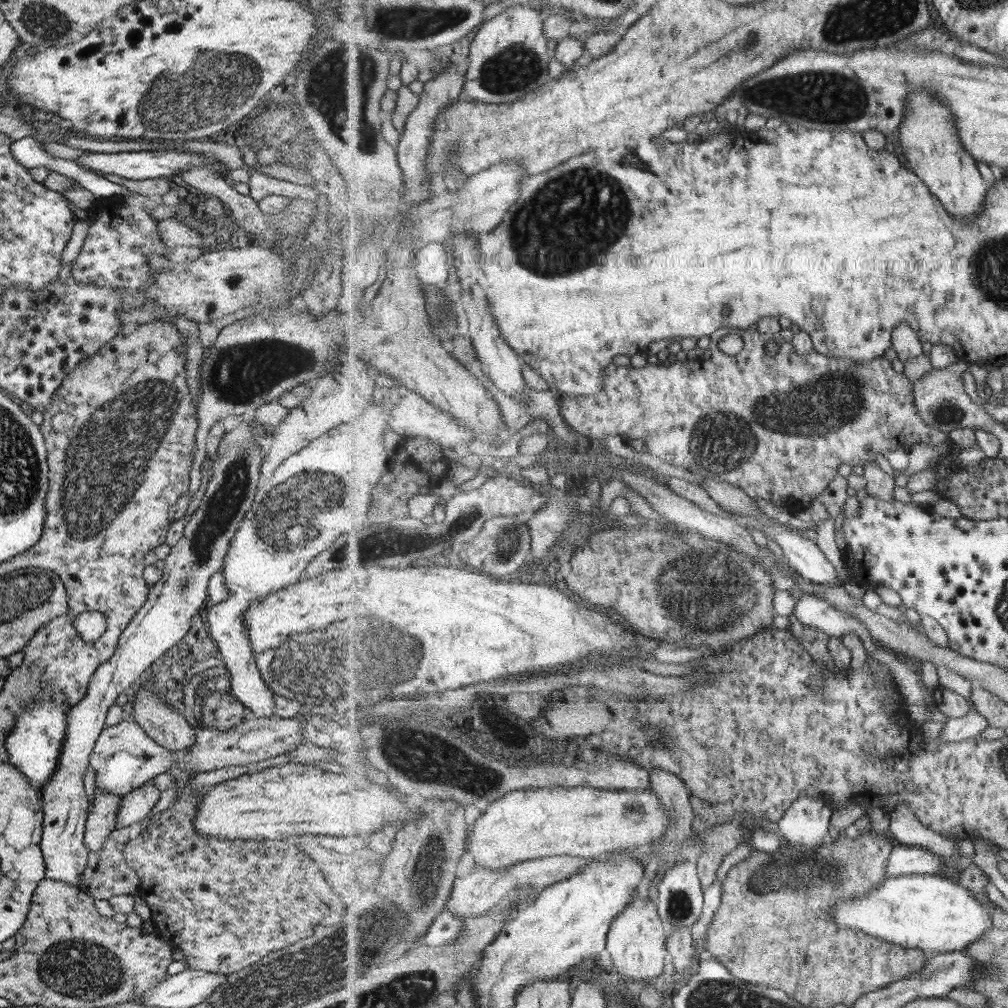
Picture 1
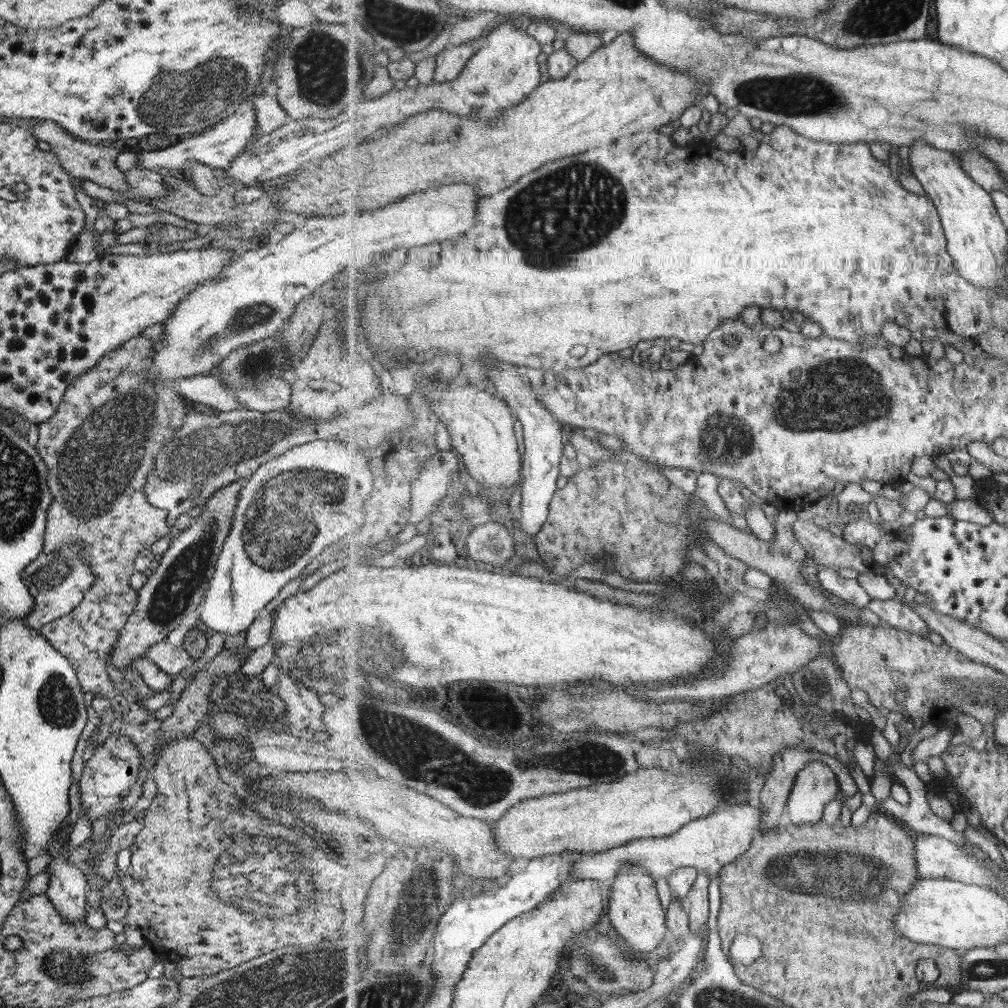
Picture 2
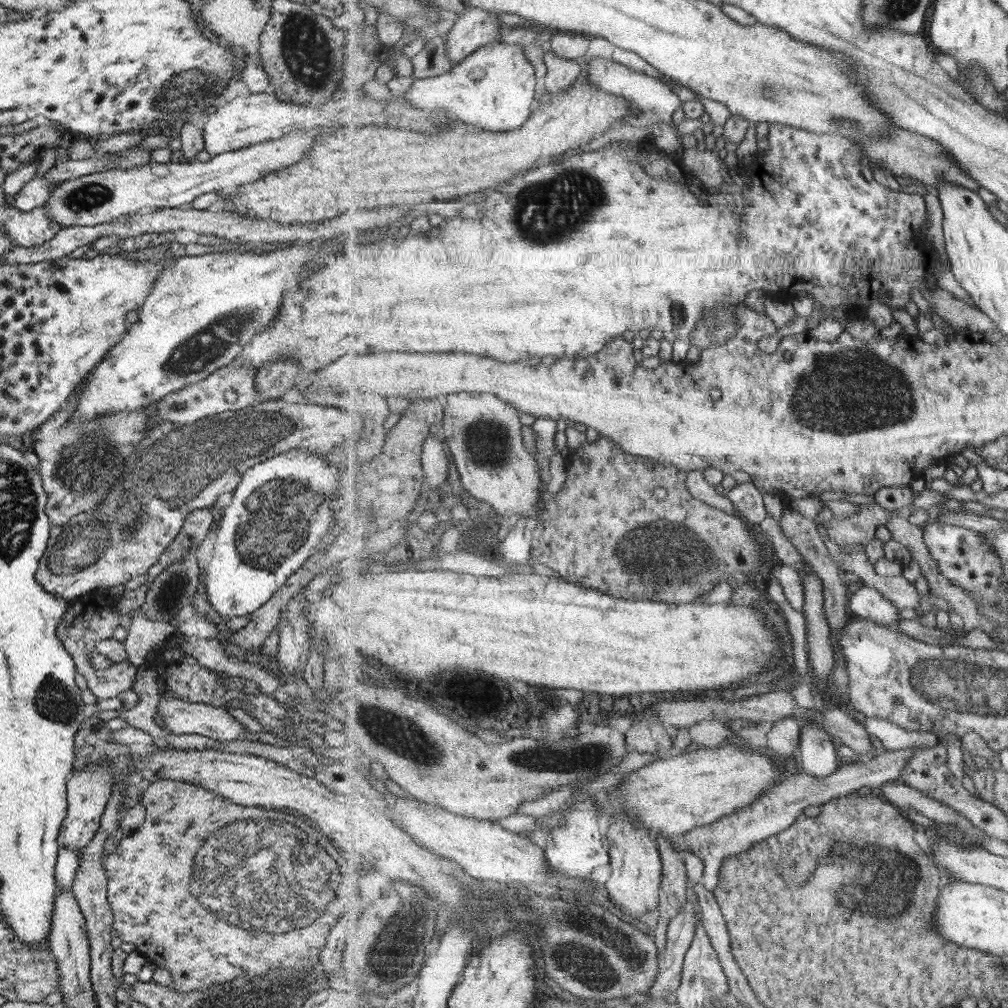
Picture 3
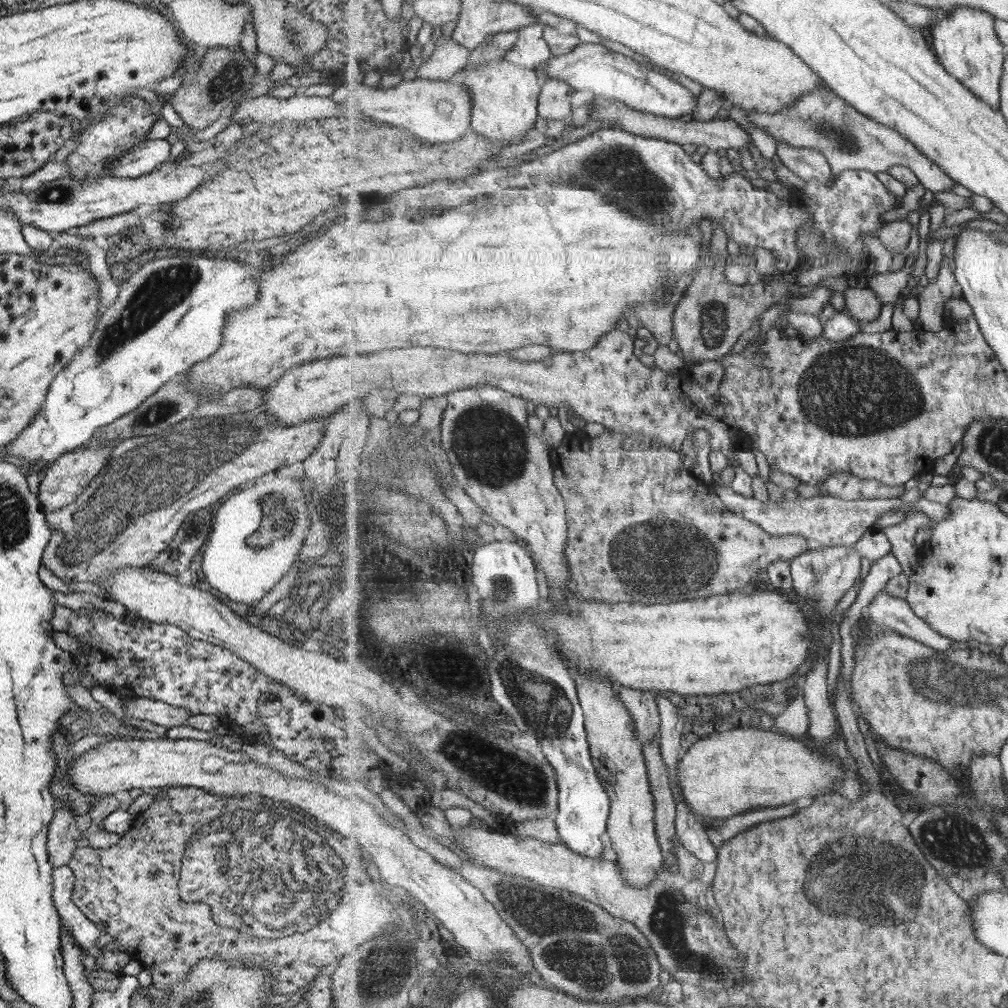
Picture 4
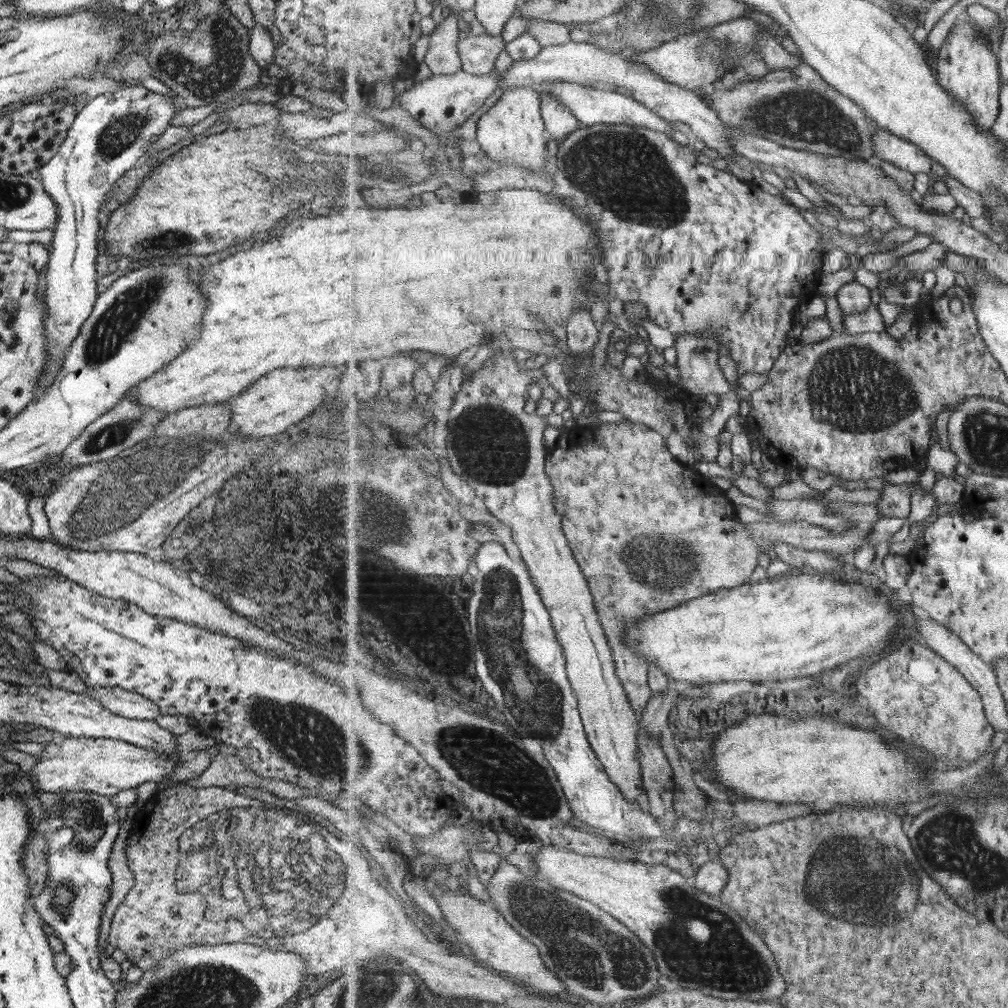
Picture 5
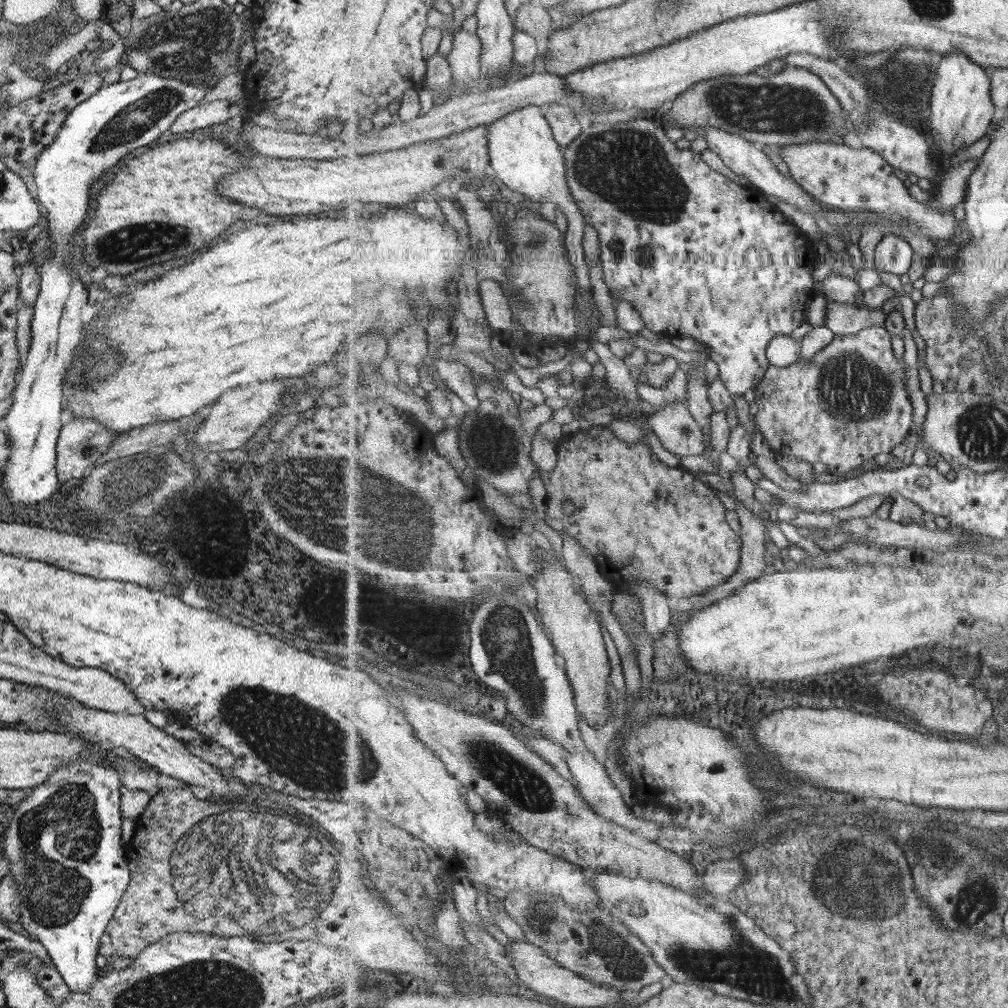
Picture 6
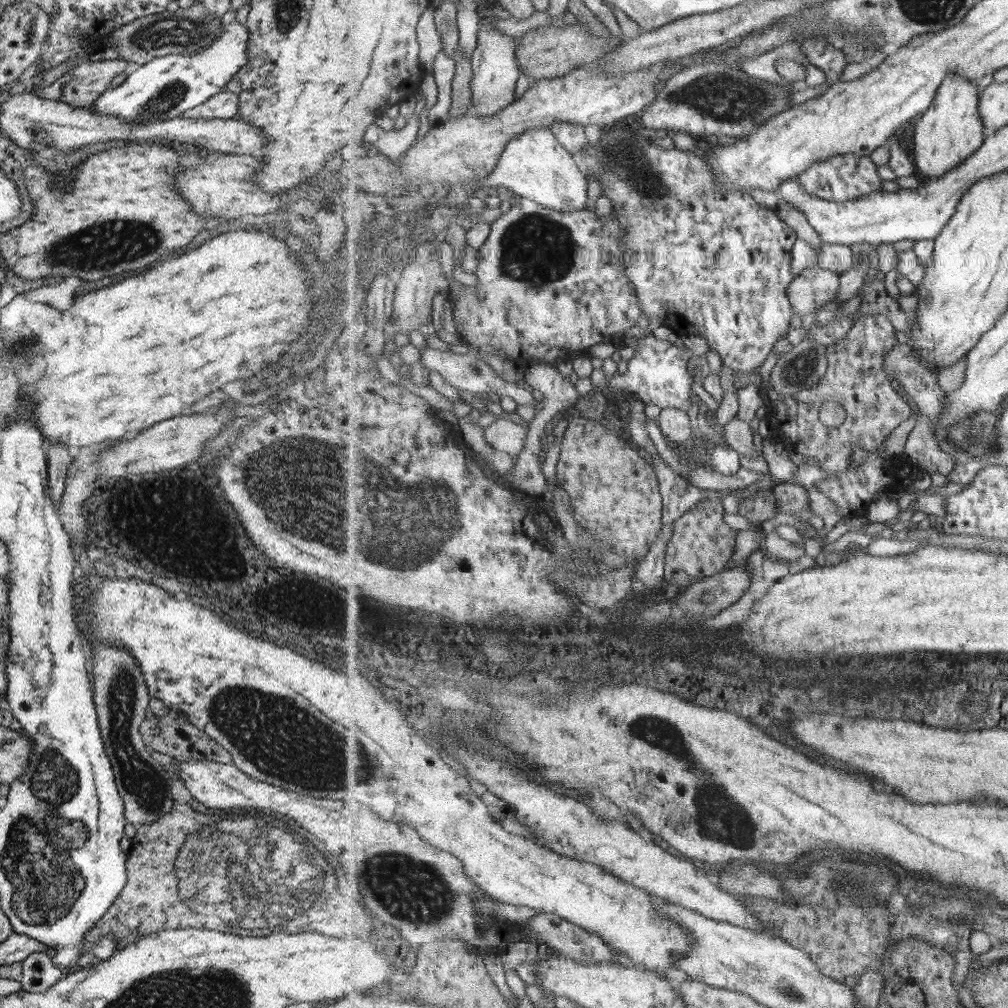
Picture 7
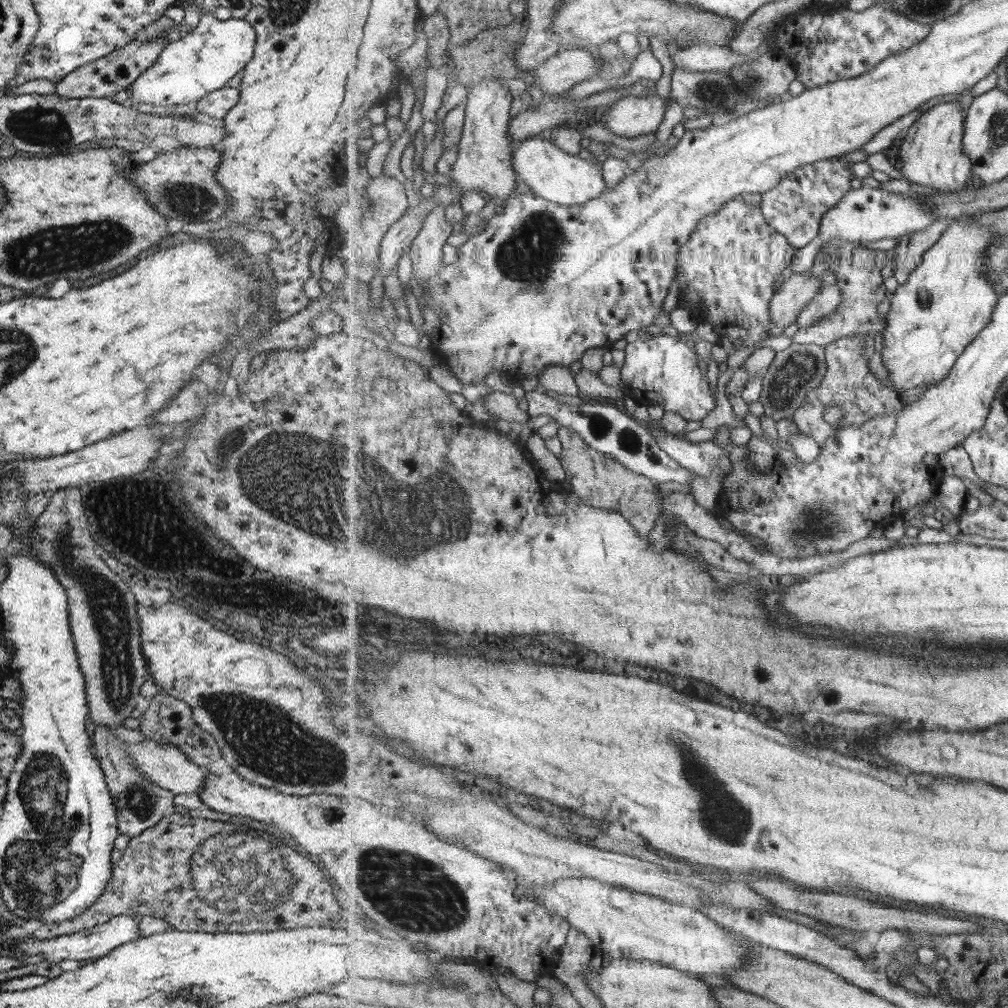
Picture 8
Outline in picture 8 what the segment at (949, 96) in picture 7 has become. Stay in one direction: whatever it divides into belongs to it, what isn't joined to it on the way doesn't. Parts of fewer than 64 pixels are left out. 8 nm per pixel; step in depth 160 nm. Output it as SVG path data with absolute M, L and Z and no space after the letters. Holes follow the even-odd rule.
M939 103L916 119L908 129L899 149L900 169L904 178L934 192L953 194L967 190L967 180L973 173L972 158L964 152L966 116L961 104Z

